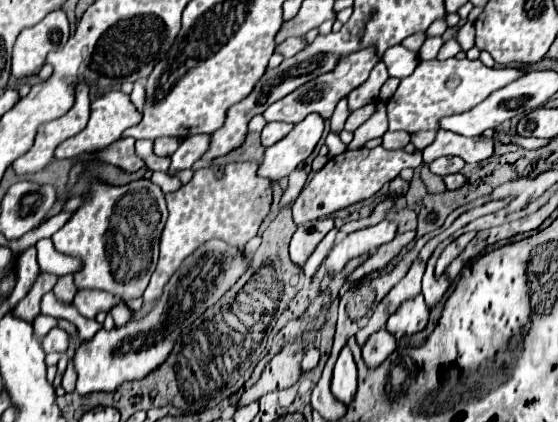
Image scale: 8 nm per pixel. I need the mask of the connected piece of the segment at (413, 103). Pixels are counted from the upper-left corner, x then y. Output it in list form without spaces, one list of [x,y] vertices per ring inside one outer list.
[[[430,59],[420,61],[412,75],[400,81],[398,91],[388,99],[388,131],[436,131],[440,119],[456,113],[466,113],[478,103],[482,103],[496,89],[512,83],[514,79],[530,73],[526,67],[486,67],[480,59]]]

